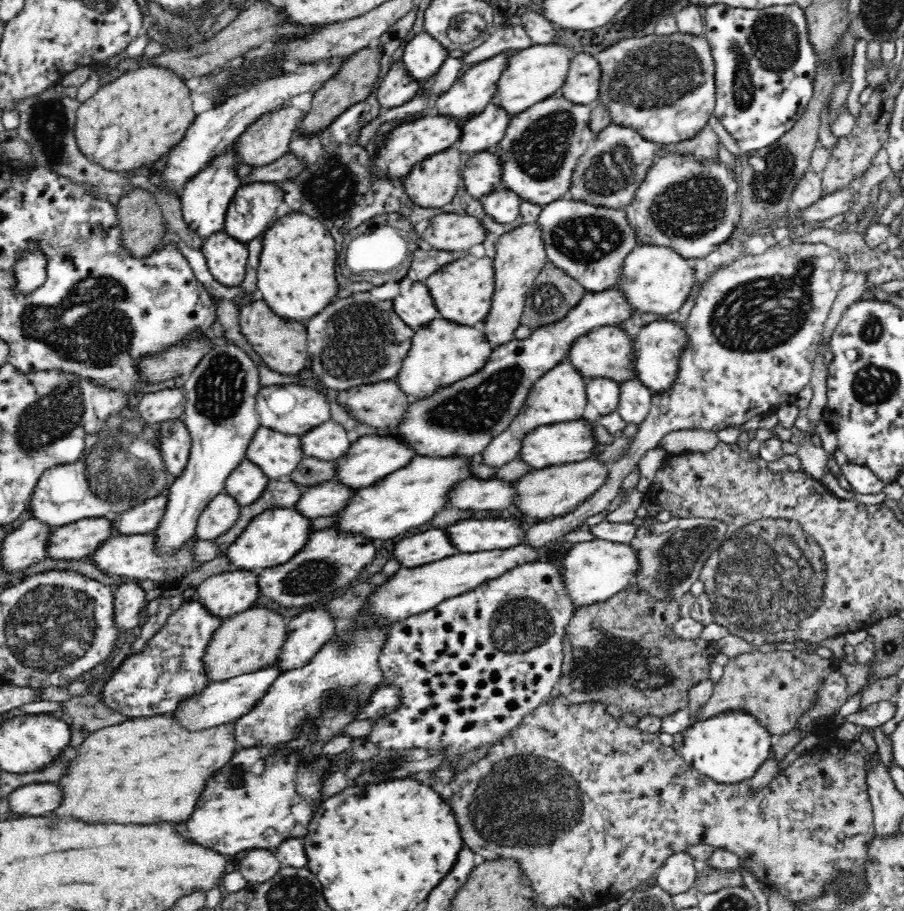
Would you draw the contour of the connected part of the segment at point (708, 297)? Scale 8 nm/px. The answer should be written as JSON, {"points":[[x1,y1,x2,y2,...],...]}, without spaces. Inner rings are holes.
{"points":[[795,242,784,246,776,243,763,253,744,256,728,268,718,270,706,286,700,286,699,294,694,299,694,308,690,312,690,320,683,324,688,333,688,346,682,354,680,374,672,389,653,395,648,417,640,424,628,456,622,456,610,464,608,482,574,511,527,527,524,543,543,547,576,530,588,516,603,512,618,495,623,479,636,468,640,458,668,432,694,429,718,432,728,427,739,427,755,416,775,413,777,408,786,403,794,403,798,392,810,382,815,348,821,339,823,324,833,300,842,289,844,274,845,264,835,248,822,243]]}

